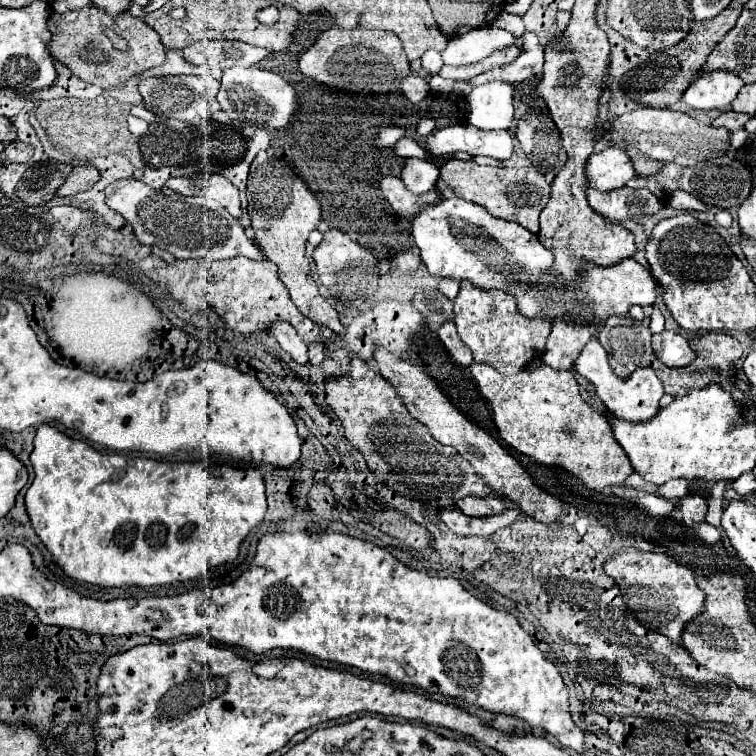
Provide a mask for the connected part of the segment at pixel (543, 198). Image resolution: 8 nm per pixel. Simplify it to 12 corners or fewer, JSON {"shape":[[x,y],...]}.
{"shape":[[449,159],[441,199],[461,197],[539,231],[551,183],[533,167]]}

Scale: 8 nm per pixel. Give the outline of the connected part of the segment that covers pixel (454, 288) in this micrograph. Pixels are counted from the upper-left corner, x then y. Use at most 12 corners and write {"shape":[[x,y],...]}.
{"shape":[[445,277],[439,291],[449,299],[459,293],[459,281]]}

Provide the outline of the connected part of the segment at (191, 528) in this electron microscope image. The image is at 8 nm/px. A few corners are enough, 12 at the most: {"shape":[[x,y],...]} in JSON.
{"shape":[[39,425],[27,515],[61,571],[155,587],[235,561],[263,477]]}

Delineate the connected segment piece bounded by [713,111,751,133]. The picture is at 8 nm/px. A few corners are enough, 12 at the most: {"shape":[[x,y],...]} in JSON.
{"shape":[[727,111],[713,121],[729,133],[741,129],[749,115]]}

